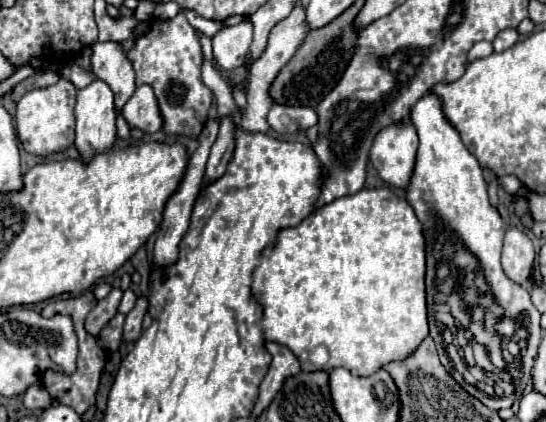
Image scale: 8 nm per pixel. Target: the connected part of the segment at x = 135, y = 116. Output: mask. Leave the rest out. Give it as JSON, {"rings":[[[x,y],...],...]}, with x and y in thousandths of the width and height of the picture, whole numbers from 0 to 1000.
{"rings":[[[253,204],[245,227],[223,256],[223,275],[238,303],[256,303],[264,313],[297,308],[297,270],[289,261],[289,237],[278,204]]]}

